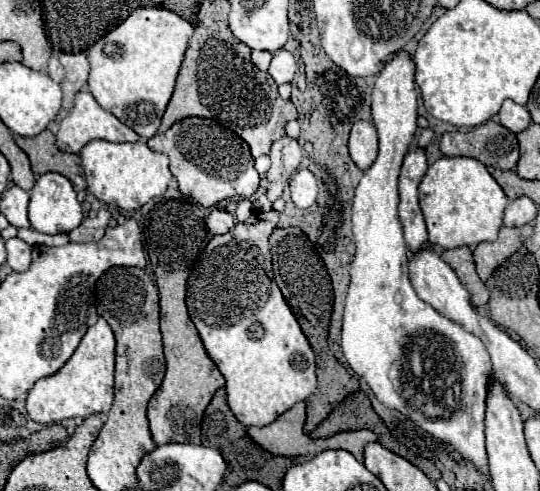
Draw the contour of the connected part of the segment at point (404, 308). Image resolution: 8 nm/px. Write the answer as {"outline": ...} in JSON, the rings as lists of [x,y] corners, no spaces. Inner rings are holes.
{"outline":[[[405,51],[395,53],[393,59],[377,75],[371,95],[371,109],[373,125],[379,135],[379,155],[375,163],[363,173],[353,197],[353,237],[357,253],[351,263],[351,285],[345,299],[341,349],[349,367],[367,381],[367,385],[383,405],[403,413],[405,417],[409,415],[409,419],[417,427],[421,427],[435,439],[453,445],[479,471],[487,471],[483,419],[485,401],[493,379],[489,353],[479,337],[467,333],[457,323],[437,313],[429,303],[421,301],[409,281],[407,245],[403,239],[403,227],[397,217],[397,177],[417,129],[417,91],[415,63]]]}

